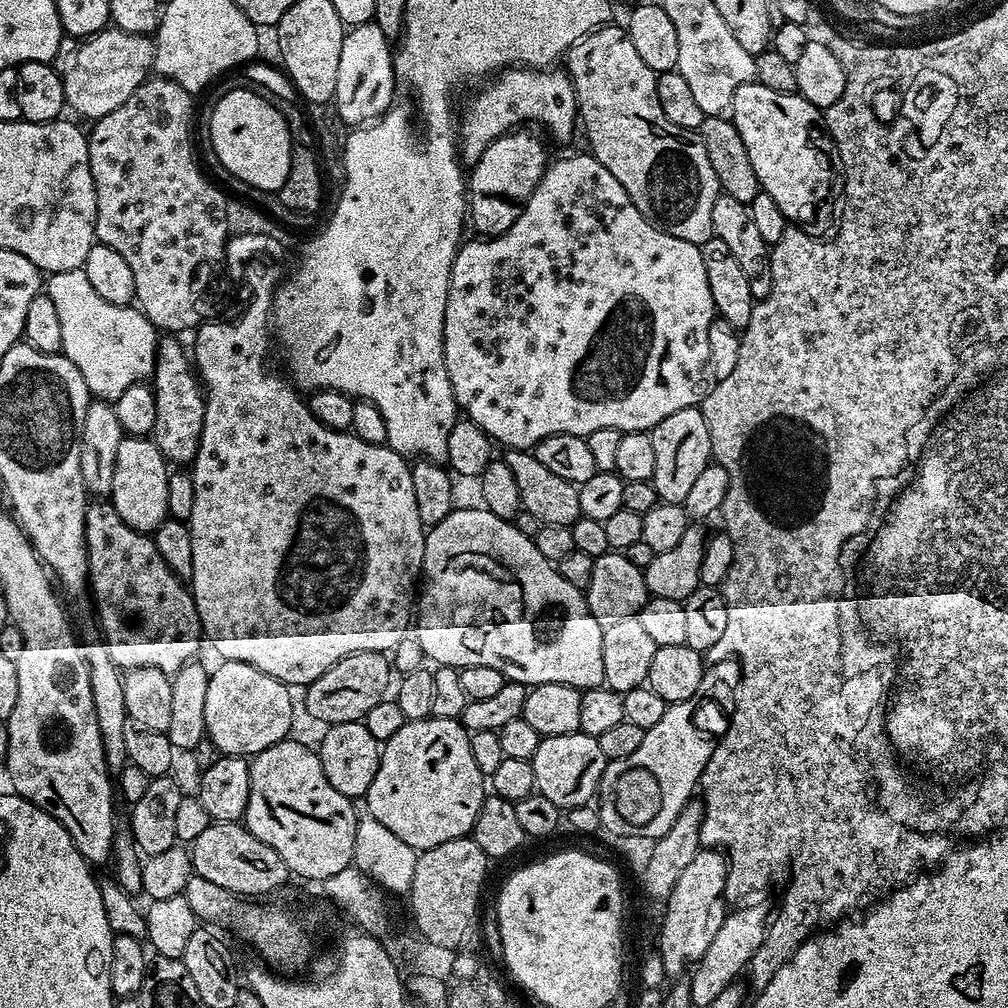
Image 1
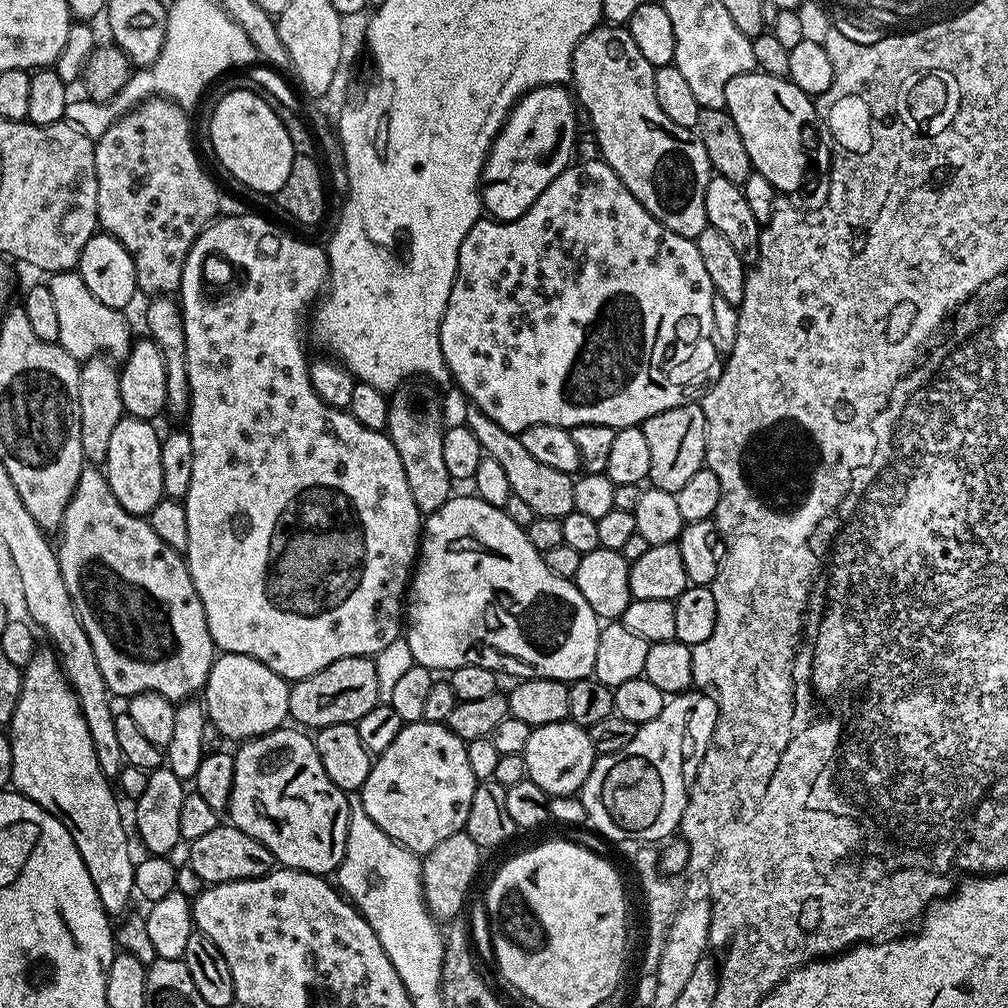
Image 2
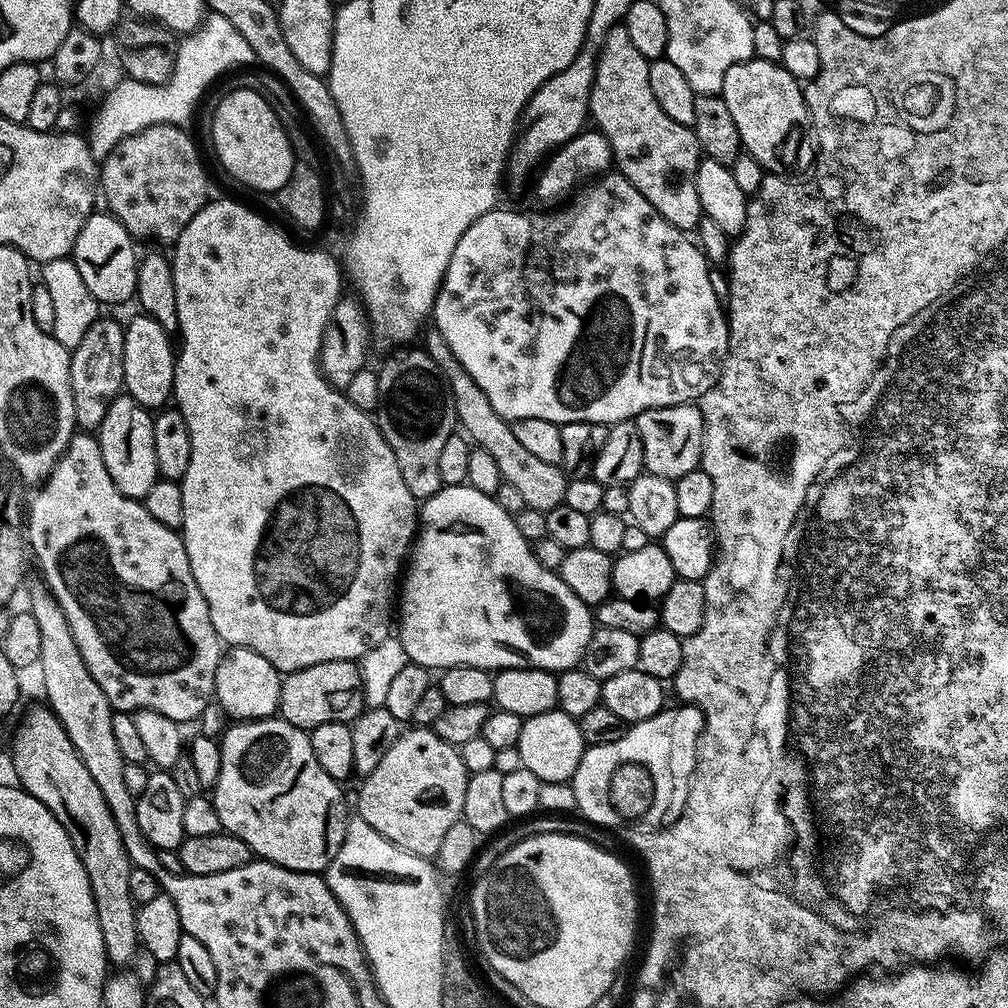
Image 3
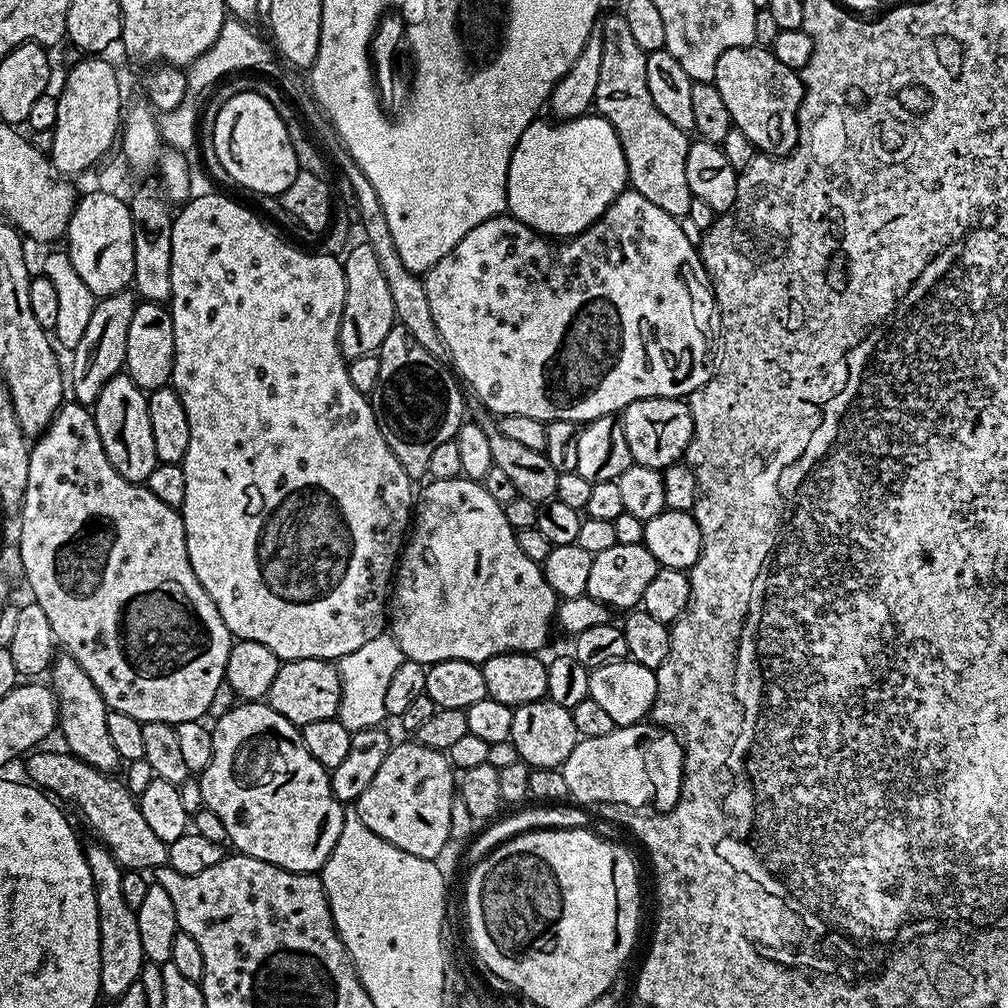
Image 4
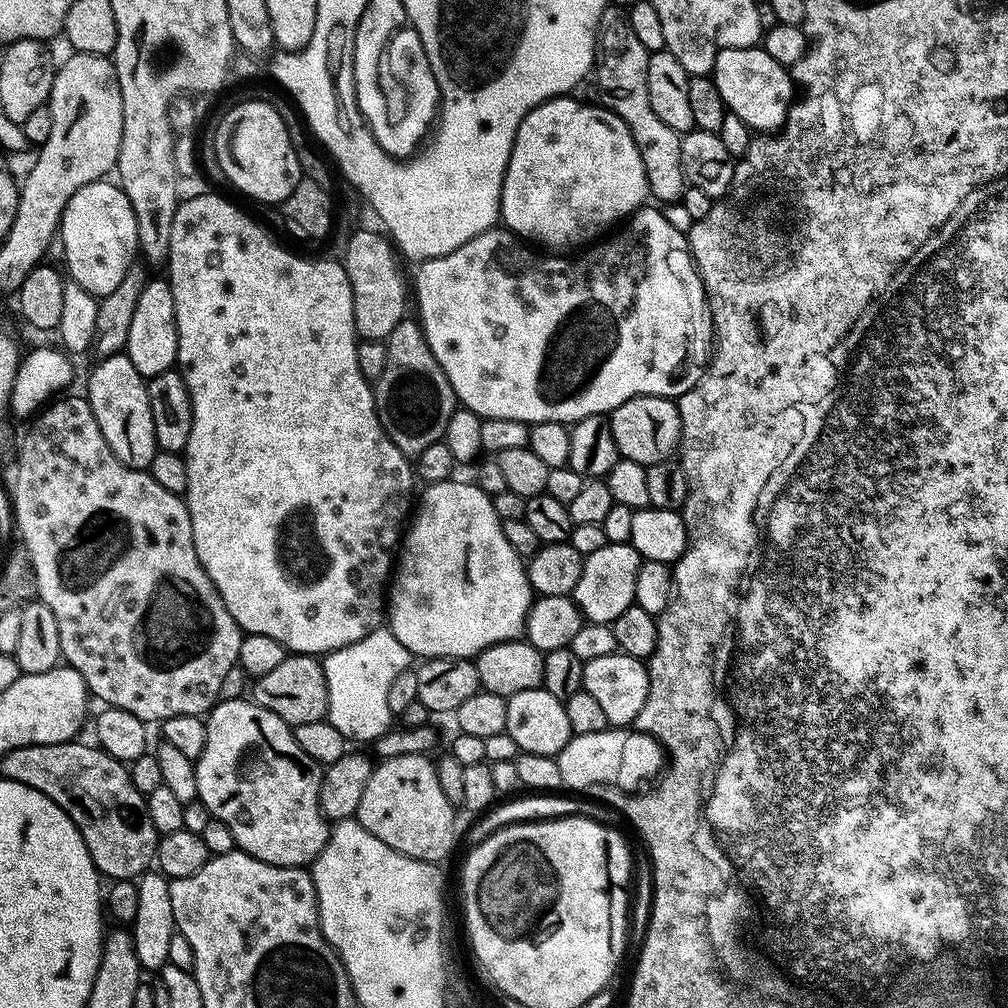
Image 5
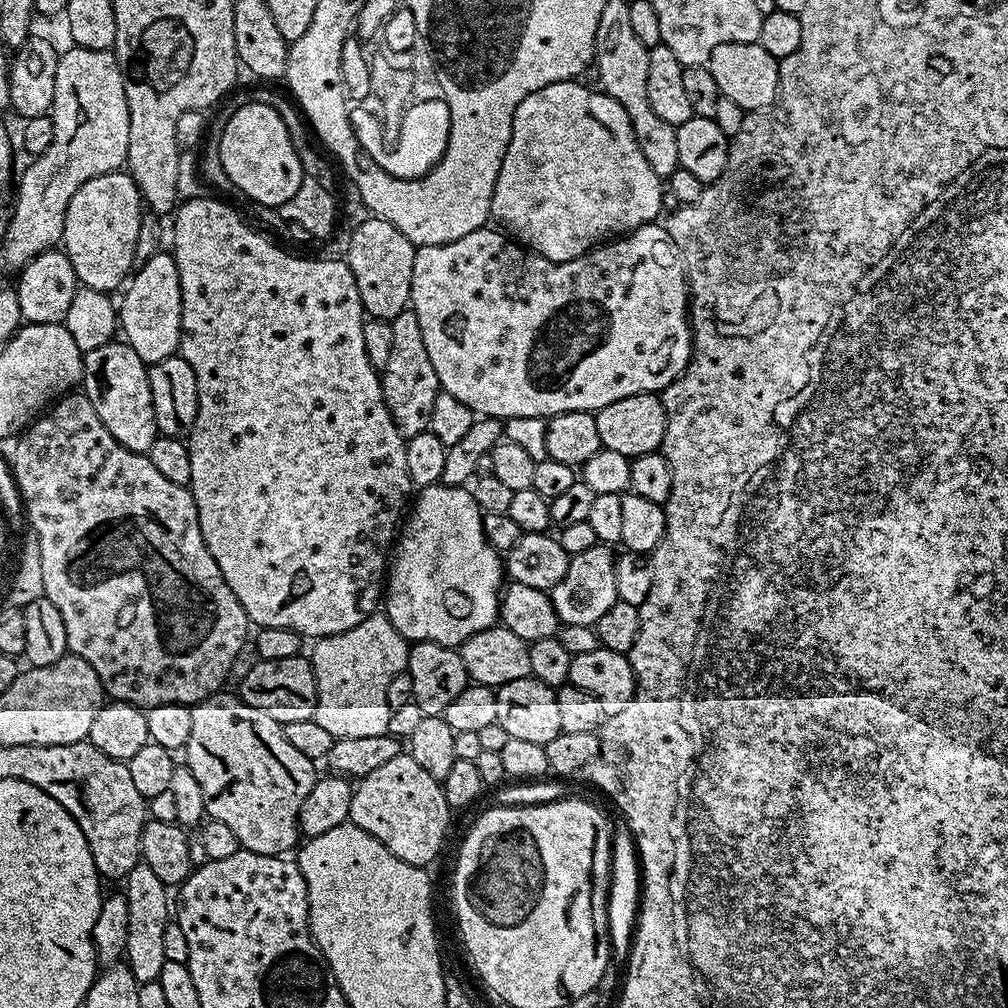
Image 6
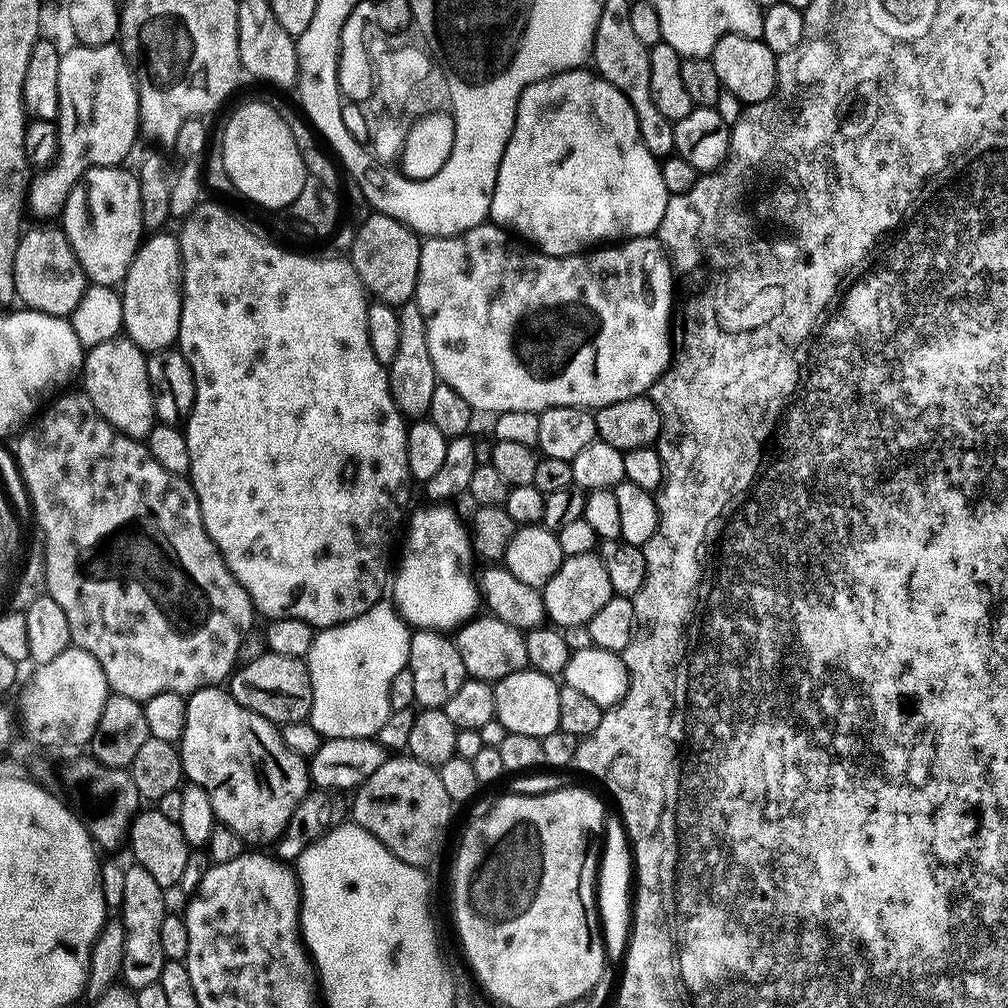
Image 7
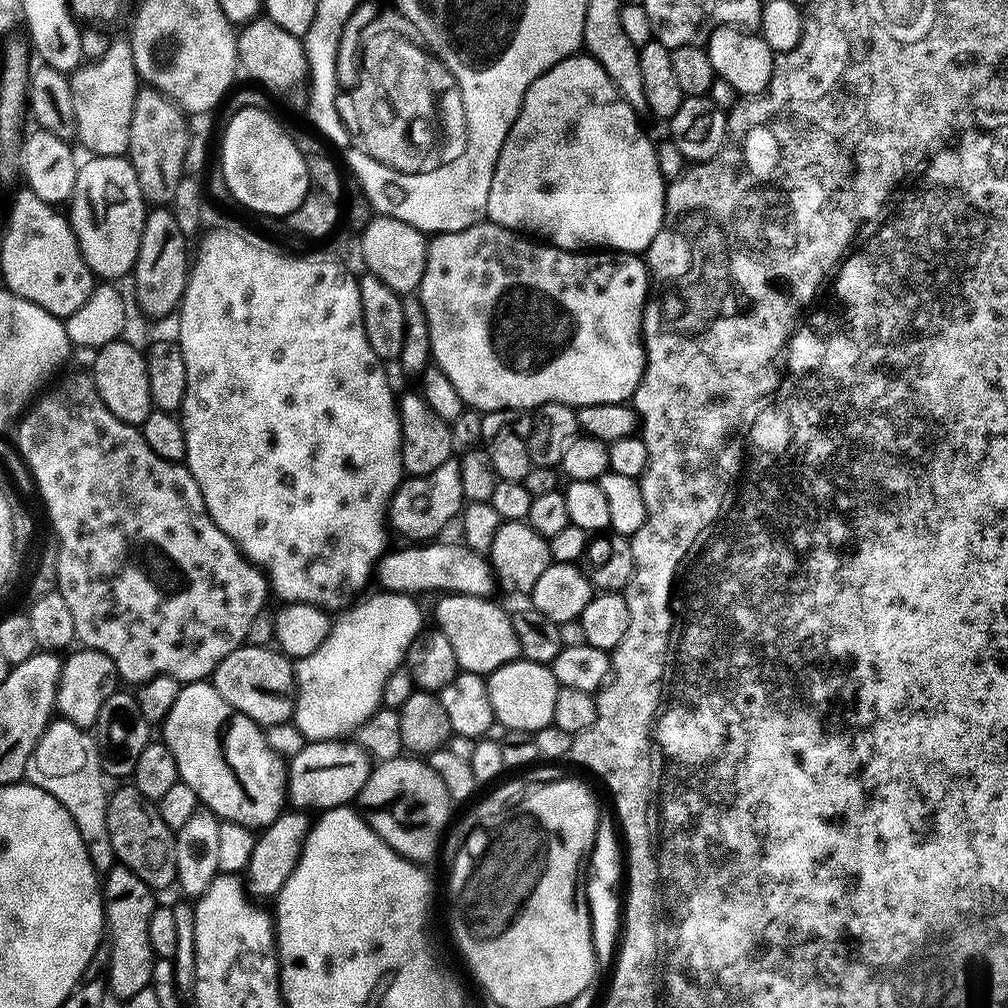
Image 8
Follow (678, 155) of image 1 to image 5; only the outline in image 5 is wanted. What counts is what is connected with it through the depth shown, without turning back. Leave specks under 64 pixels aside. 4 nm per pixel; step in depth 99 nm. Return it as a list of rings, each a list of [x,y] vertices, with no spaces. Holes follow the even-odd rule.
[[[616,2],[602,10],[600,25],[596,28],[596,63],[594,80],[600,87],[599,103],[610,109],[630,130],[638,150],[642,154],[642,166],[646,170],[648,190],[660,200],[679,201],[684,195],[686,181],[682,170],[681,133],[670,130],[654,109],[650,107],[650,94],[646,94],[646,66],[649,52],[634,34],[630,26],[628,8],[619,8]]]

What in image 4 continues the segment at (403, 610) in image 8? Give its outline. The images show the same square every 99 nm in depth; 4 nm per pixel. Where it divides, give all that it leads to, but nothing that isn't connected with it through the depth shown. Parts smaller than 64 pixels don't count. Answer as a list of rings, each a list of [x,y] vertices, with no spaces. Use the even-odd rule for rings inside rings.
[[[382,634],[378,638],[370,638],[366,646],[358,646],[354,654],[346,654],[338,661],[342,698],[338,718],[346,730],[357,732],[367,728],[379,728],[385,723],[386,686],[390,686],[390,678],[394,678],[394,670],[398,670],[404,661],[398,642],[390,634]]]

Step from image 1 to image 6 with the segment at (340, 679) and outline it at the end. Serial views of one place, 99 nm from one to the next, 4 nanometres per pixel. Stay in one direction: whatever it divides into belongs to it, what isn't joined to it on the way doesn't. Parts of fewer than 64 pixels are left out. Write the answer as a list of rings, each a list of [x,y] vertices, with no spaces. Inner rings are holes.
[[[307,655],[273,660],[257,659],[255,663],[256,665],[240,680],[238,696],[247,707],[263,710],[265,714],[270,714],[270,718],[274,718],[274,722],[282,725],[306,722],[315,717],[318,686],[311,659]]]

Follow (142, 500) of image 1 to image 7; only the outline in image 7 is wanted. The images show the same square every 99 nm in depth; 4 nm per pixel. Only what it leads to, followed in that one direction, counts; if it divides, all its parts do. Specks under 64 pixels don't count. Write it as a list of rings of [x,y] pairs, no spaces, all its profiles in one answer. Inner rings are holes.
[[[123,335],[89,348],[82,365],[83,376],[84,395],[94,402],[98,414],[102,414],[112,428],[138,441],[147,438],[158,421],[148,377],[148,358],[143,348]]]

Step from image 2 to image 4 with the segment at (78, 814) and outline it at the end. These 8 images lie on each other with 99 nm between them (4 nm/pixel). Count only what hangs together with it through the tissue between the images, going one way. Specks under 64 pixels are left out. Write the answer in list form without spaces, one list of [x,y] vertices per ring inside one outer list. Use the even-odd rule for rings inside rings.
[[[100,842],[84,848],[84,857],[90,866],[90,874],[98,902],[98,930],[100,931],[100,991],[105,997],[115,998],[126,994],[130,986],[138,983],[142,966],[146,963],[142,950],[142,937],[138,931],[136,910],[122,898],[124,872],[110,850]]]

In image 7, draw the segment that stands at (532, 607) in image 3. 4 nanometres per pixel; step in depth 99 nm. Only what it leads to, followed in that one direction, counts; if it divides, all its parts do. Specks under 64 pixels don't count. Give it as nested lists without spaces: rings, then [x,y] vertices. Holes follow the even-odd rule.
[[[428,507],[432,508],[412,516],[408,549],[401,554],[400,569],[397,572],[395,569],[390,580],[390,600],[413,629],[452,630],[465,623],[477,611],[476,603],[479,605],[482,599],[477,583],[468,578],[467,572],[460,565],[460,555],[464,548],[466,552],[466,544],[460,541],[456,516],[448,509],[451,507]]]

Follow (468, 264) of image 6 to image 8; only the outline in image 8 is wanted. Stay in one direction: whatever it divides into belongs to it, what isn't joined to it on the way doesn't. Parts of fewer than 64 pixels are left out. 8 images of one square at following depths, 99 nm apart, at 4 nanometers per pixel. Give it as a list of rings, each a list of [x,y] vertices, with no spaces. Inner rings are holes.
[[[481,222],[472,224],[468,228],[463,228],[457,232],[441,232],[433,235],[428,240],[428,257],[426,258],[426,266],[422,274],[422,282],[418,289],[420,297],[420,305],[424,307],[426,314],[426,322],[430,330],[430,346],[432,347],[432,360],[435,367],[440,368],[446,374],[446,378],[450,378],[450,382],[454,382],[454,390],[458,390],[458,394],[464,399],[465,405],[469,409],[479,410],[481,413],[493,412],[494,410],[502,410],[503,408],[515,408],[517,410],[535,410],[541,408],[544,404],[570,404],[573,406],[583,406],[586,404],[623,404],[631,401],[636,387],[640,384],[640,379],[644,373],[644,361],[646,359],[645,337],[642,335],[642,329],[645,327],[644,322],[644,303],[648,300],[648,292],[650,296],[650,273],[648,265],[639,255],[630,252],[618,252],[615,250],[581,250],[579,252],[568,252],[565,248],[553,248],[547,242],[537,242],[535,239],[529,238],[527,235],[521,234],[510,228],[503,228],[500,224],[491,222]]]

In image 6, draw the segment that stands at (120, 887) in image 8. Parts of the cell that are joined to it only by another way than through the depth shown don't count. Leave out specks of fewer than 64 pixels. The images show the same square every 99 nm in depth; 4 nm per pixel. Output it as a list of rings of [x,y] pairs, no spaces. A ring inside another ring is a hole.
[[[139,862],[127,874],[126,895],[130,906],[130,934],[126,938],[126,963],[129,970],[139,984],[150,984],[160,979],[160,971],[164,965],[165,958],[162,954],[162,937],[166,926],[170,922],[168,916],[168,892],[169,889],[146,866]]]

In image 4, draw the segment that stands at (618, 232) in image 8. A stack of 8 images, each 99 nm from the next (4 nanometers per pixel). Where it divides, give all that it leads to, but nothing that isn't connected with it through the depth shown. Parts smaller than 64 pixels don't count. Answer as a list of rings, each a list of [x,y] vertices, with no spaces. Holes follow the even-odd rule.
[[[585,114],[575,116],[572,120],[544,119],[537,118],[532,121],[530,126],[526,126],[526,130],[522,130],[522,138],[518,138],[518,146],[514,146],[514,154],[510,158],[510,166],[508,167],[508,212],[518,222],[530,226],[542,236],[571,238],[587,230],[598,218],[602,218],[602,214],[606,214],[606,210],[614,202],[614,198],[618,198],[618,194],[622,194],[629,187],[626,154],[622,150],[622,142],[618,142],[618,134],[614,130],[614,126],[602,115]]]

